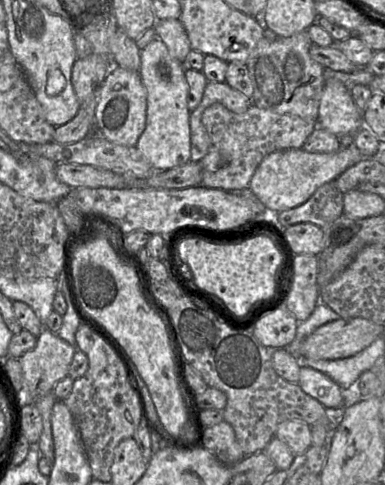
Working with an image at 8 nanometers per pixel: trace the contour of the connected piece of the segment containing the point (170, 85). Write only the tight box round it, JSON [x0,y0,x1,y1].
[136,38,191,170]

